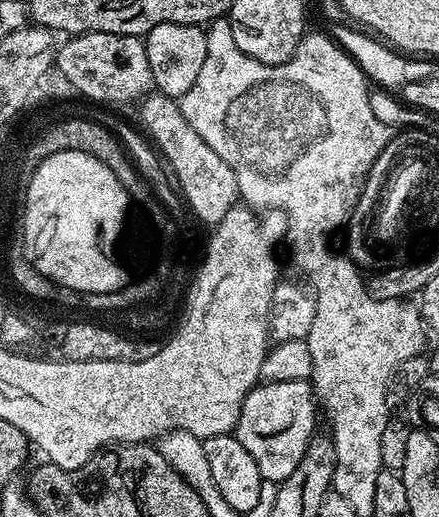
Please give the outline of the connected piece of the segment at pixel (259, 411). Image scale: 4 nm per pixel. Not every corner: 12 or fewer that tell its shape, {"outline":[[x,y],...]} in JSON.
{"outline":[[309,381],[248,392],[234,437],[263,479],[288,480],[315,437]]}

